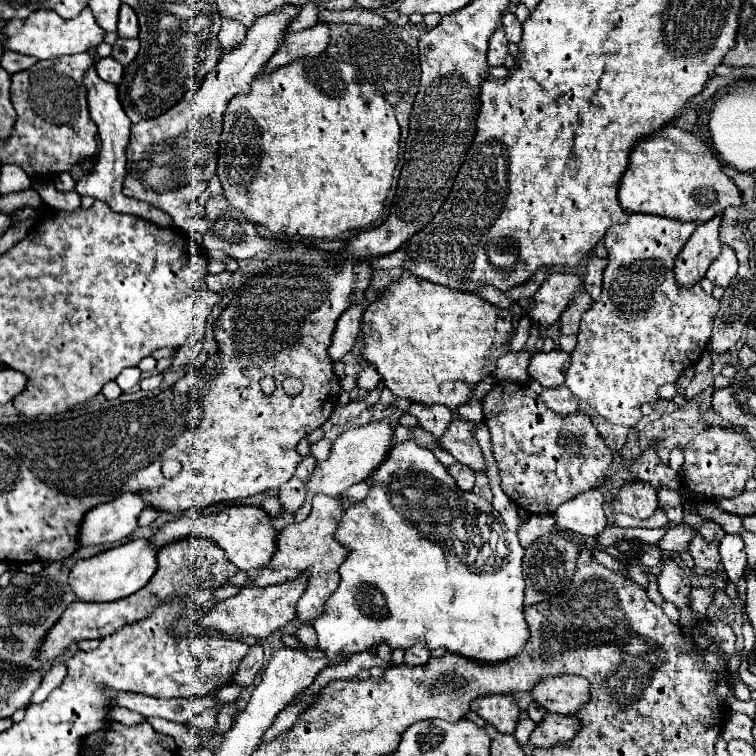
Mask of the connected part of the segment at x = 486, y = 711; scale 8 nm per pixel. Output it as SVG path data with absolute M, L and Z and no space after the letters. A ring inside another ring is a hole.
M480 696L470 704L470 710L502 734L512 734L520 716L520 708L512 696Z

